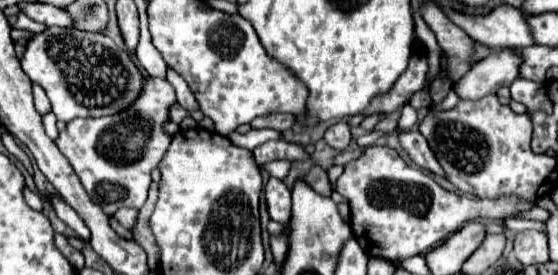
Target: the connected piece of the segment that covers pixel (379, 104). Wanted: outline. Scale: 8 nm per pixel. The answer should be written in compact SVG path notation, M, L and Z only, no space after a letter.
M414 52L410 56L408 68L402 72L402 76L394 82L392 90L384 95L373 98L370 105L362 114L352 116L348 120L350 126L358 126L366 116L377 113L391 113L400 106L408 104L414 92L420 92L428 84L428 58L424 52Z

